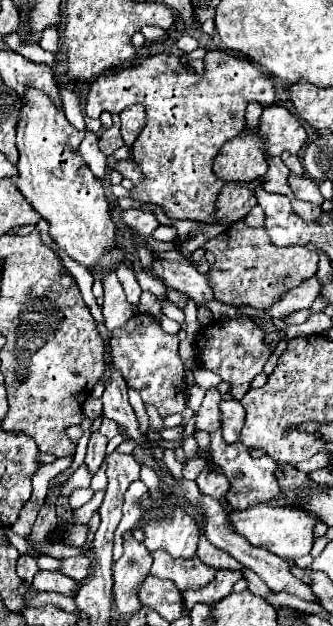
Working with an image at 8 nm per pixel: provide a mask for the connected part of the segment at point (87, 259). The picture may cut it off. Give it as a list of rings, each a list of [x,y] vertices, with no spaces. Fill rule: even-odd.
[[[29,87],[29,93],[25,95],[25,103],[23,103],[23,111],[21,111],[21,119],[17,123],[17,149],[19,149],[19,179],[17,179],[17,187],[21,189],[21,193],[25,195],[25,199],[29,199],[29,203],[35,207],[35,211],[49,221],[49,235],[51,239],[59,245],[59,249],[63,249],[73,261],[77,261],[79,265],[87,267],[89,271],[93,271],[95,279],[103,279],[107,275],[107,271],[103,271],[103,265],[109,265],[111,271],[115,271],[115,267],[119,263],[123,263],[125,259],[125,251],[117,247],[115,237],[117,237],[117,227],[111,219],[111,209],[109,203],[105,199],[105,191],[101,181],[91,173],[89,165],[81,159],[77,147],[83,139],[83,131],[77,131],[63,115],[63,111],[57,111],[57,107],[53,107],[51,99],[47,99],[45,93]]]

